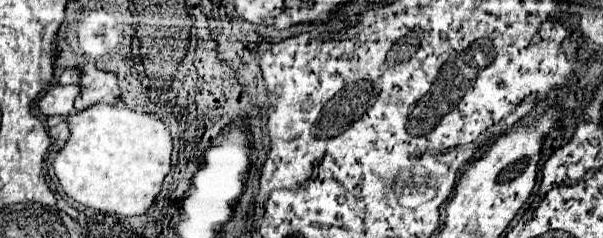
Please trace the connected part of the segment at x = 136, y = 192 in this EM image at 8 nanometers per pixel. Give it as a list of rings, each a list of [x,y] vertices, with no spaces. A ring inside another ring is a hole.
[[[119,103],[115,107],[93,105],[85,111],[69,115],[67,121],[69,121],[71,137],[67,139],[65,147],[59,151],[59,155],[53,161],[55,175],[63,191],[77,203],[103,213],[113,213],[123,217],[145,215],[153,205],[155,197],[159,195],[163,179],[171,171],[173,141],[169,127],[155,115],[137,115],[125,103]]]

